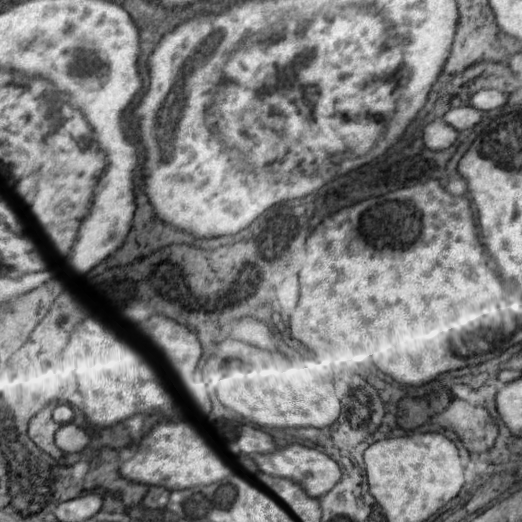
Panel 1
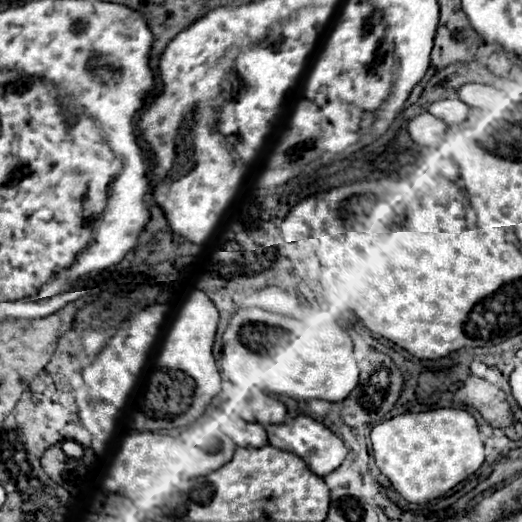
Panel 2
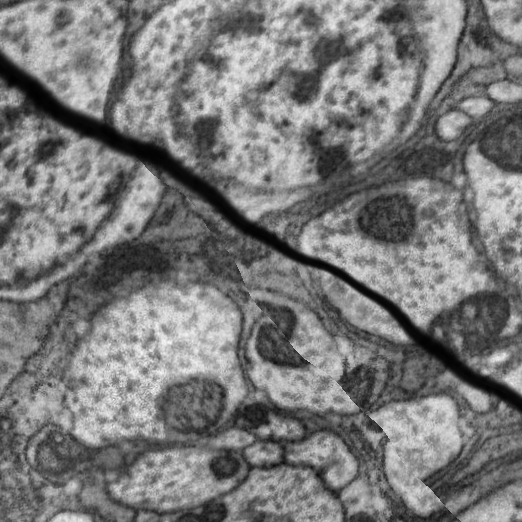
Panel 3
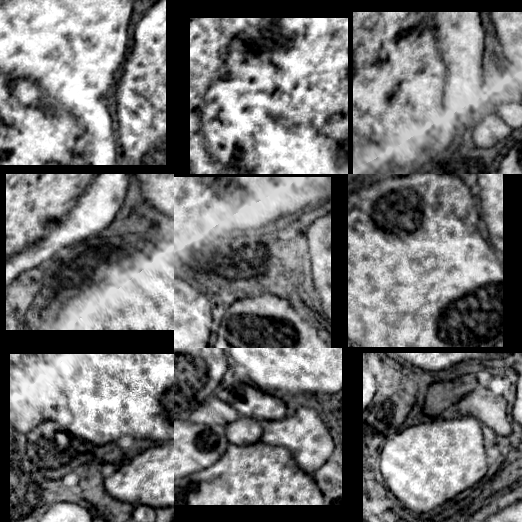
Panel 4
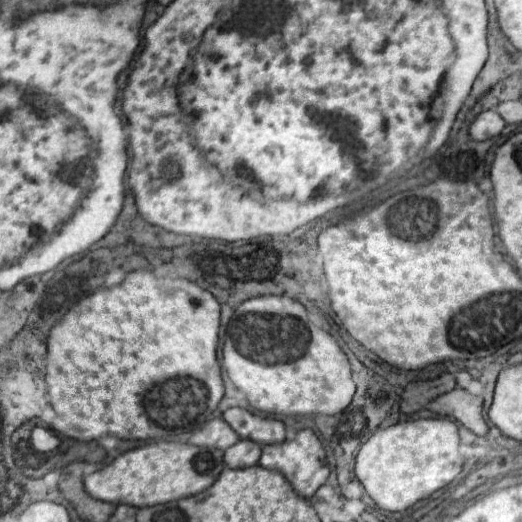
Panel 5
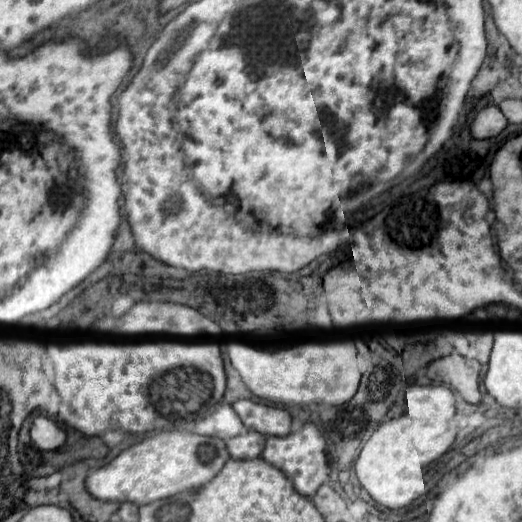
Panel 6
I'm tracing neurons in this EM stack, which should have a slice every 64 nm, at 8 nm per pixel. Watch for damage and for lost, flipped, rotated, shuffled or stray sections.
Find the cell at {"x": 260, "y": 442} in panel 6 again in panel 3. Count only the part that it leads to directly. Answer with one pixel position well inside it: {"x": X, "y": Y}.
{"x": 262, "y": 454}

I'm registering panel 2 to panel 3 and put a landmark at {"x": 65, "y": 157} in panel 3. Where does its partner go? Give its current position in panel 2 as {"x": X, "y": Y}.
{"x": 33, "y": 183}

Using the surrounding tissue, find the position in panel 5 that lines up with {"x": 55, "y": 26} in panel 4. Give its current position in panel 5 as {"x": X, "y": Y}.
{"x": 72, "y": 30}

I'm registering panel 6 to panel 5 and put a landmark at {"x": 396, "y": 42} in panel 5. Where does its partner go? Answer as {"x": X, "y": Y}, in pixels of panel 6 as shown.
{"x": 392, "y": 39}

